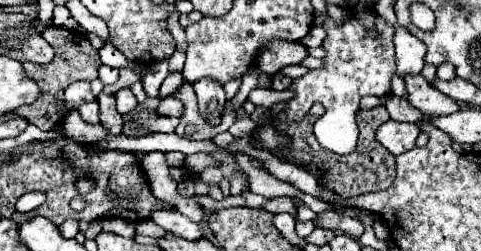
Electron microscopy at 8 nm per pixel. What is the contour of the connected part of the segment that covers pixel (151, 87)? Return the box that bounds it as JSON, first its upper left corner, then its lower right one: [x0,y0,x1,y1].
[142,57,168,97]

